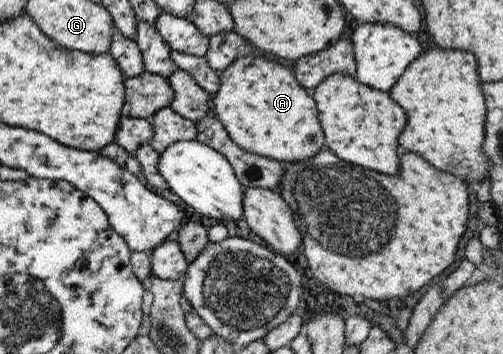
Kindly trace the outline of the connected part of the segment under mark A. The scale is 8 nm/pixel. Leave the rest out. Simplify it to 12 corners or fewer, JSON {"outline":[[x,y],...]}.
{"outline":[[242,57],[211,115],[238,147],[281,163],[325,148],[290,69]]}

